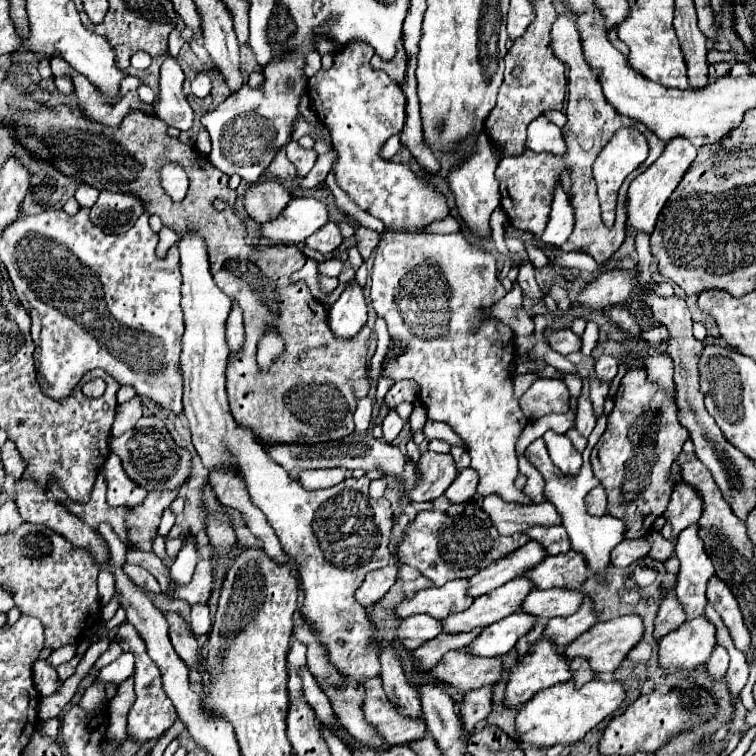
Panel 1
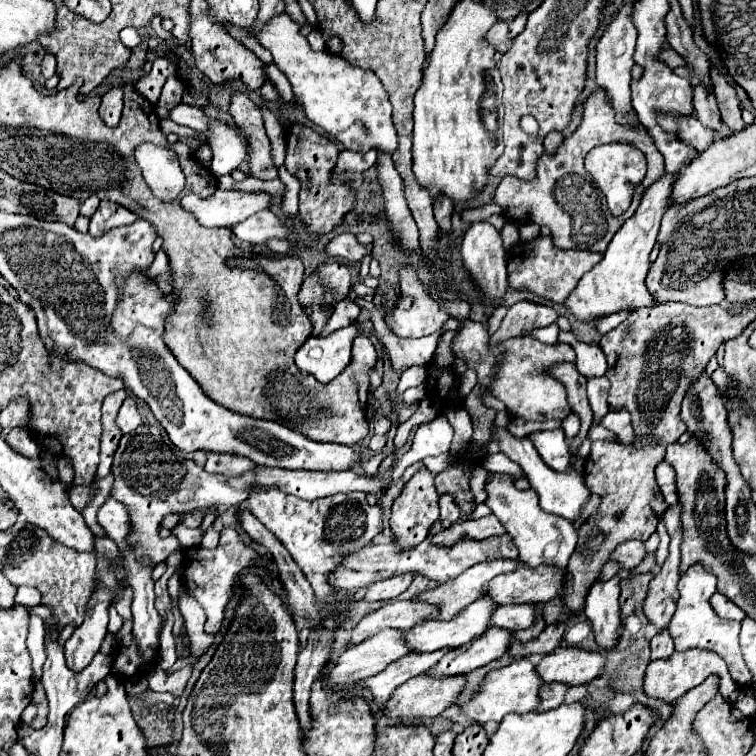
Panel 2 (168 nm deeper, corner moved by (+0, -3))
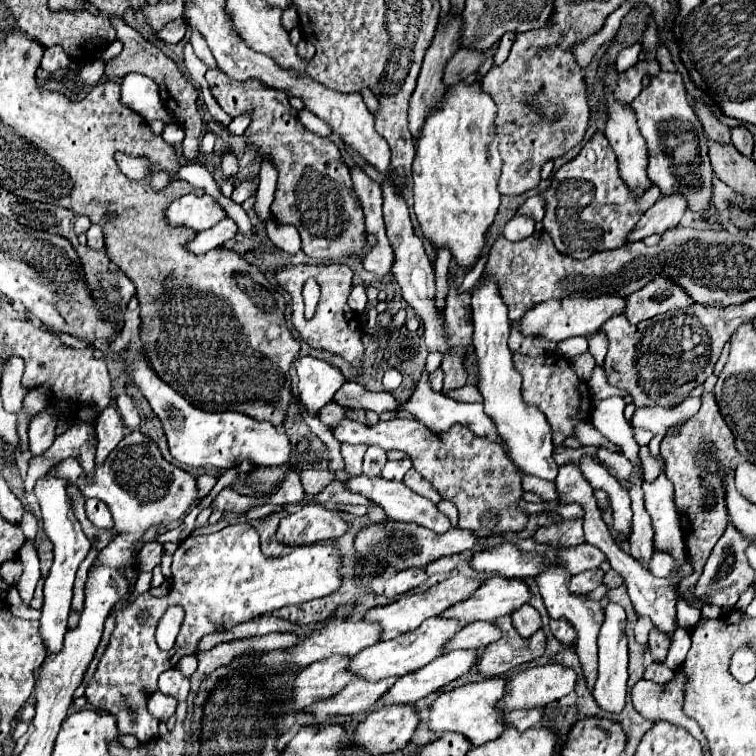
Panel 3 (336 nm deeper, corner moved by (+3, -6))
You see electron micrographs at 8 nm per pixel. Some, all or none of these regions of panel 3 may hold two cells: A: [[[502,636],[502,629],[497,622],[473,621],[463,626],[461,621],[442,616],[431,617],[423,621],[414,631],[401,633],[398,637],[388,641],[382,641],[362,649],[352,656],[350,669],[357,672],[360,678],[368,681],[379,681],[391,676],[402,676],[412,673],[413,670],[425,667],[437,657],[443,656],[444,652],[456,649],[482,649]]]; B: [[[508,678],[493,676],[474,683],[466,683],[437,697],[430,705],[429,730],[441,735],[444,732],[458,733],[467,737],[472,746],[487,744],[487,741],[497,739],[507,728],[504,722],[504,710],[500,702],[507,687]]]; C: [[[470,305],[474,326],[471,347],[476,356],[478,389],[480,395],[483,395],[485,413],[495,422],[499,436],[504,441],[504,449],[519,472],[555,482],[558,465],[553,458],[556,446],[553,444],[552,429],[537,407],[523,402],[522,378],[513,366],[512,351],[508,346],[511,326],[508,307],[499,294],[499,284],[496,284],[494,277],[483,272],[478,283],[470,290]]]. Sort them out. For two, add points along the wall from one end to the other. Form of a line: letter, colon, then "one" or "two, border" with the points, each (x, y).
A: two, border (464, 626), (446, 643), (443, 648), (444, 651)
B: one
C: one

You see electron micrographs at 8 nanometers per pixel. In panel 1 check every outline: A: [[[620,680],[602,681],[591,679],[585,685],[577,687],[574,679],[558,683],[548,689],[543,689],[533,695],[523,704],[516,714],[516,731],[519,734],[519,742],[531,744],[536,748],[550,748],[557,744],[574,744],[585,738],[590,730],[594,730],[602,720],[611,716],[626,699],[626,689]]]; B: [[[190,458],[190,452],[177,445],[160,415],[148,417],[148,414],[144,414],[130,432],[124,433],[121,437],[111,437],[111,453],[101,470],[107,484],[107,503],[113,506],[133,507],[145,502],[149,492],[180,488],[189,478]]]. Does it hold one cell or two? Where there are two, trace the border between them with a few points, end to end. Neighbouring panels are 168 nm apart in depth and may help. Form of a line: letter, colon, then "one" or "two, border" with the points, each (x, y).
A: one
B: two, border (111, 452), (119, 458), (125, 472), (148, 492)

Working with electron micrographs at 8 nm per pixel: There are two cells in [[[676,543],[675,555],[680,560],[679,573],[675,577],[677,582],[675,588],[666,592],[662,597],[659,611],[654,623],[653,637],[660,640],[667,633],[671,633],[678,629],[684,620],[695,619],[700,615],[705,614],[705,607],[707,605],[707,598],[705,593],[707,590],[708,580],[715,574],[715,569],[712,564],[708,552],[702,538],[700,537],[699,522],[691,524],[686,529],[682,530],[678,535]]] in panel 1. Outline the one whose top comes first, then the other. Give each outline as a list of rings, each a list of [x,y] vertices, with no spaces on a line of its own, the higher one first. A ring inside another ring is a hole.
[[[699,522],[682,530],[675,543],[675,555],[680,560],[676,595],[686,610],[687,620],[695,619],[705,614],[707,584],[715,569],[700,537]]]
[[[675,588],[666,592],[659,606],[653,631],[653,637],[656,640],[660,640],[667,633],[675,631],[684,623],[684,620],[687,620],[686,610],[678,599]]]

